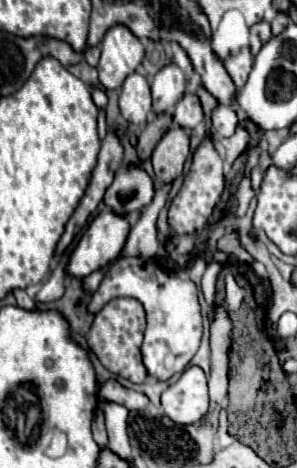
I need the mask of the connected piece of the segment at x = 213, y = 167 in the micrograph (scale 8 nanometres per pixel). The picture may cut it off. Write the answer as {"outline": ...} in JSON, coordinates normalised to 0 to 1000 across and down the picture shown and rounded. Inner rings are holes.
{"outline":[[[690,288],[684,301],[670,306],[670,314],[650,327],[650,348],[643,361],[630,370],[630,382],[609,400],[609,408],[596,412],[596,421],[576,434],[569,447],[569,481],[603,498],[603,502],[630,502],[630,498],[657,498],[657,494],[684,494],[744,412],[758,404],[758,378],[751,378],[751,340],[731,327],[710,288]]]}

